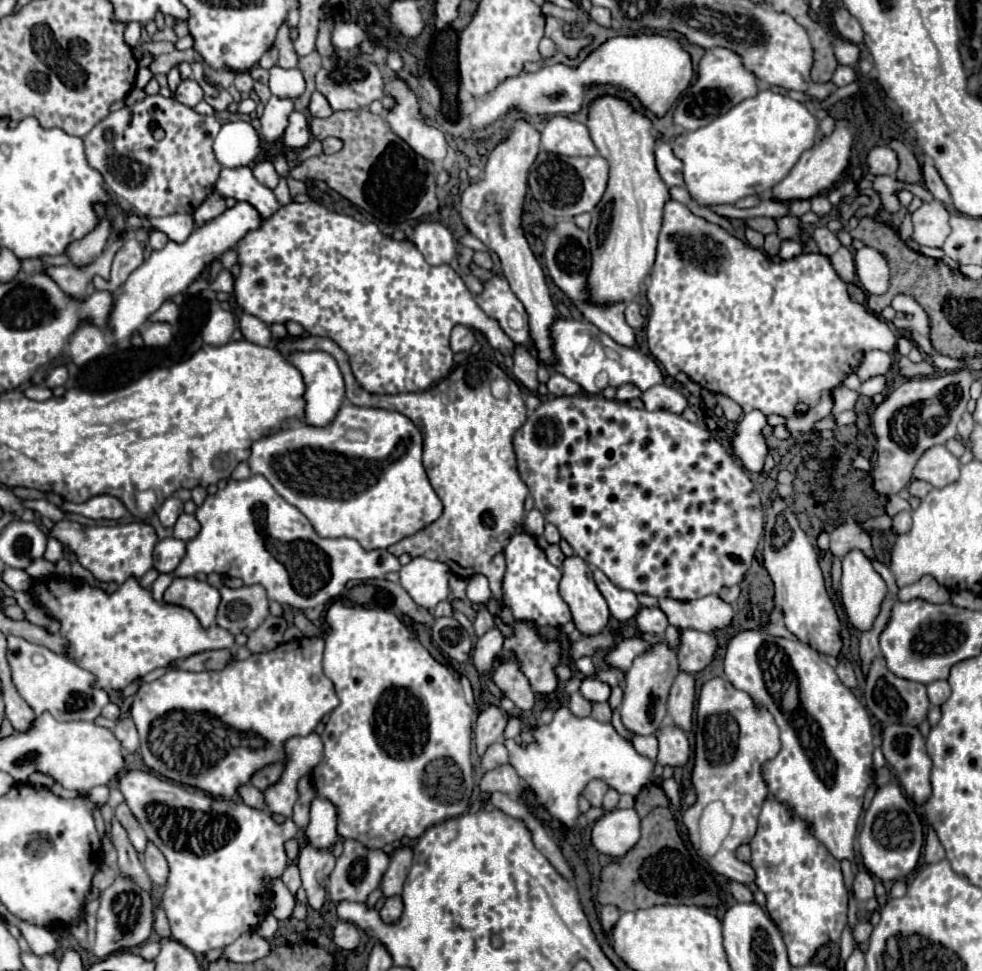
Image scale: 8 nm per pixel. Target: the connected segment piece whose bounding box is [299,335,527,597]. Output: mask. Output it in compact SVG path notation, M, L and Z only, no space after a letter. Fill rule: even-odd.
M301 337L299 351L325 351L333 355L337 361L343 377L345 377L345 397L353 405L361 407L383 407L383 409L397 409L399 413L407 415L423 433L423 465L429 477L431 487L443 501L443 515L429 527L421 529L409 539L409 549L405 549L411 557L427 557L449 565L449 569L461 577L471 579L473 575L485 575L491 579L491 591L495 597L501 595L501 575L491 575L493 571L493 557L505 551L511 535L517 529L517 521L523 521L523 501L527 497L527 485L521 481L515 453L513 453L513 435L525 423L525 403L518 383L506 373L503 373L491 361L475 361L459 363L443 381L437 385L419 391L419 393L399 393L399 395L377 395L365 391L351 373L347 353L329 339L323 337ZM499 378L508 380L509 387L506 396L491 395L491 383Z

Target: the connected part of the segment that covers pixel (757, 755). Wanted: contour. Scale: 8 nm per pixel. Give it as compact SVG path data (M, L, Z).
M713 677L703 683L697 703L695 729L695 763L691 783L697 793L695 805L683 813L683 823L689 831L691 845L699 851L699 815L711 801L723 801L733 817L733 825L719 851L713 857L703 857L711 869L731 881L749 885L755 873L749 863L741 863L735 855L741 845L741 835L755 835L759 811L769 795L769 785L763 779L763 763L773 759L781 749L779 729L765 705L757 705L745 691L735 689L723 677Z

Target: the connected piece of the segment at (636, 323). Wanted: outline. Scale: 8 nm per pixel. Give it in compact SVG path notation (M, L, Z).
M631 301L631 303L627 303L627 309L625 309L625 321L633 327L633 329L639 329L641 325L643 325L643 317L641 317L641 313L639 313L639 305L635 303L635 301Z

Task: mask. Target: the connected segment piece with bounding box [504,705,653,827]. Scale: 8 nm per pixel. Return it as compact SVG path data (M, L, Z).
M561 705L551 723L533 725L529 731L535 739L529 745L520 746L513 739L504 740L509 762L517 769L519 777L535 791L539 803L543 803L565 827L573 827L577 823L577 801L591 779L601 779L619 793L629 795L637 795L649 783L653 763L639 755L633 743L621 737L611 723L603 723L593 717L575 717L567 705Z

